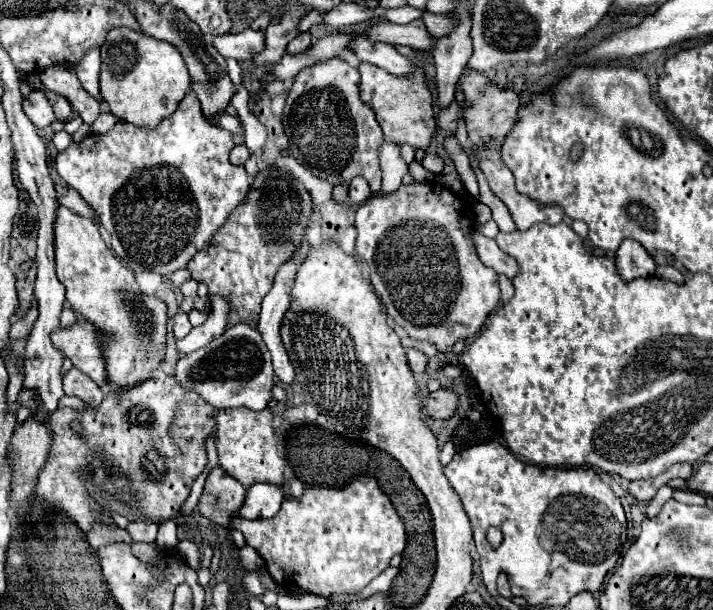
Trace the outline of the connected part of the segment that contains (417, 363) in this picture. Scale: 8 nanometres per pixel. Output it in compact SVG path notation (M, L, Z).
M408 349L408 365L414 373L424 373L428 365L428 357L420 349Z

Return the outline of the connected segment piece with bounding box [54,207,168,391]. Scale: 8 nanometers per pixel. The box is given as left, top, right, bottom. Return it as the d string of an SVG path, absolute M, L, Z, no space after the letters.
M60 207L56 217L56 273L60 283L66 287L66 301L72 309L88 319L102 333L102 353L106 359L106 381L116 387L116 391L130 389L130 385L140 385L152 377L152 373L160 367L166 349L166 303L158 297L144 295L134 281L134 273L112 255L106 247L98 227L80 215L74 215L70 209Z

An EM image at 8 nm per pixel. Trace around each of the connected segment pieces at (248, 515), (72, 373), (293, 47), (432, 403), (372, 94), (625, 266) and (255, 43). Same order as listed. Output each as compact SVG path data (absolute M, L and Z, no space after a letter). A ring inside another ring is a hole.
M256 483L246 491L244 505L240 507L240 513L230 517L228 529L232 531L232 519L244 517L244 519L270 519L280 511L280 505L284 501L282 487L276 489L276 485L268 483Z
M72 367L64 375L64 393L82 399L90 407L98 407L100 401L102 401L102 397L104 397L102 391L100 391L100 387L88 375L84 375L76 367Z
M300 33L300 35L288 45L288 53L302 53L302 51L306 51L310 45L312 45L310 33Z
M438 389L424 399L424 411L432 419L450 419L458 409L458 393L450 389Z
M360 63L360 97L366 105L370 105L376 113L376 121L382 127L384 141L396 143L396 145L412 145L414 149L426 149L432 141L434 131L438 129L436 113L432 109L432 93L428 93L428 87L424 83L424 71L418 69L408 79L398 79L384 69L372 65L372 63Z
M624 239L616 251L616 269L624 281L632 281L636 277L654 275L656 263L638 241Z
M246 29L236 35L220 35L212 39L212 45L220 51L222 57L244 61L248 57L256 57L256 53L264 49L264 31Z

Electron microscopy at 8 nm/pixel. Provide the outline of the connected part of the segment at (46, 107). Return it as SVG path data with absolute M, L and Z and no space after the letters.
M30 91L30 95L24 97L24 113L38 129L44 129L56 121L52 103L42 91Z

